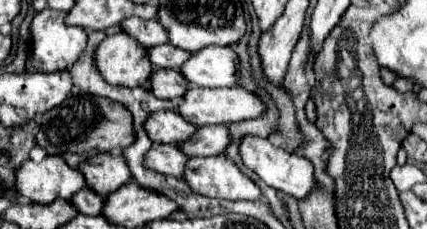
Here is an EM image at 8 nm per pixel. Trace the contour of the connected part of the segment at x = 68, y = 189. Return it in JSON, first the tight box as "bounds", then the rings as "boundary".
{"bounds":[16,156,84,204],"boundary":[[[46,156],[40,162],[26,160],[16,172],[16,192],[34,204],[70,198],[84,186],[84,176],[58,156]]]}

